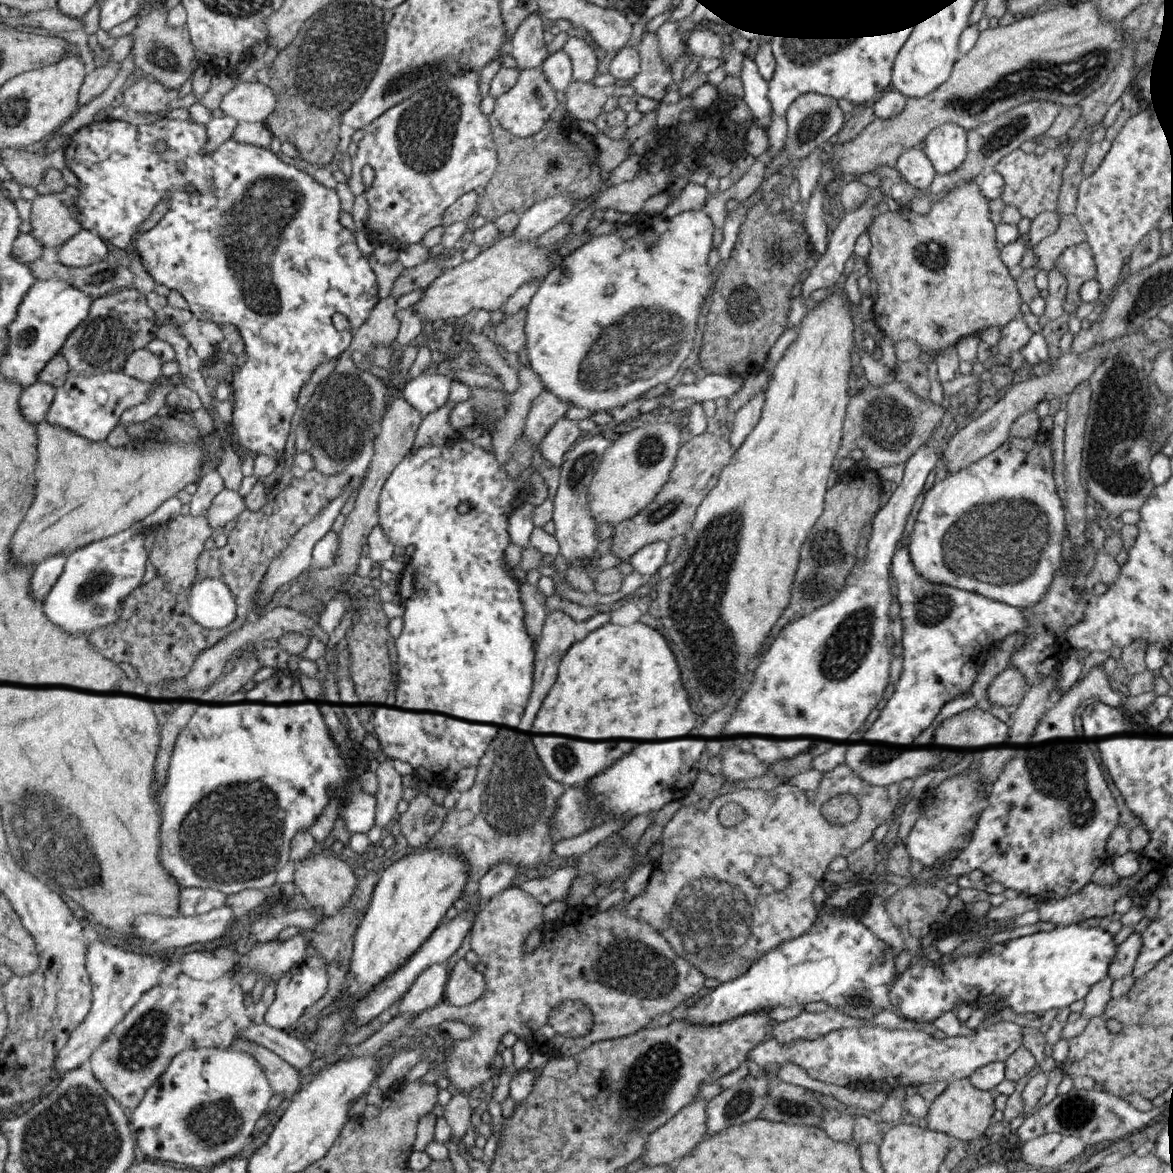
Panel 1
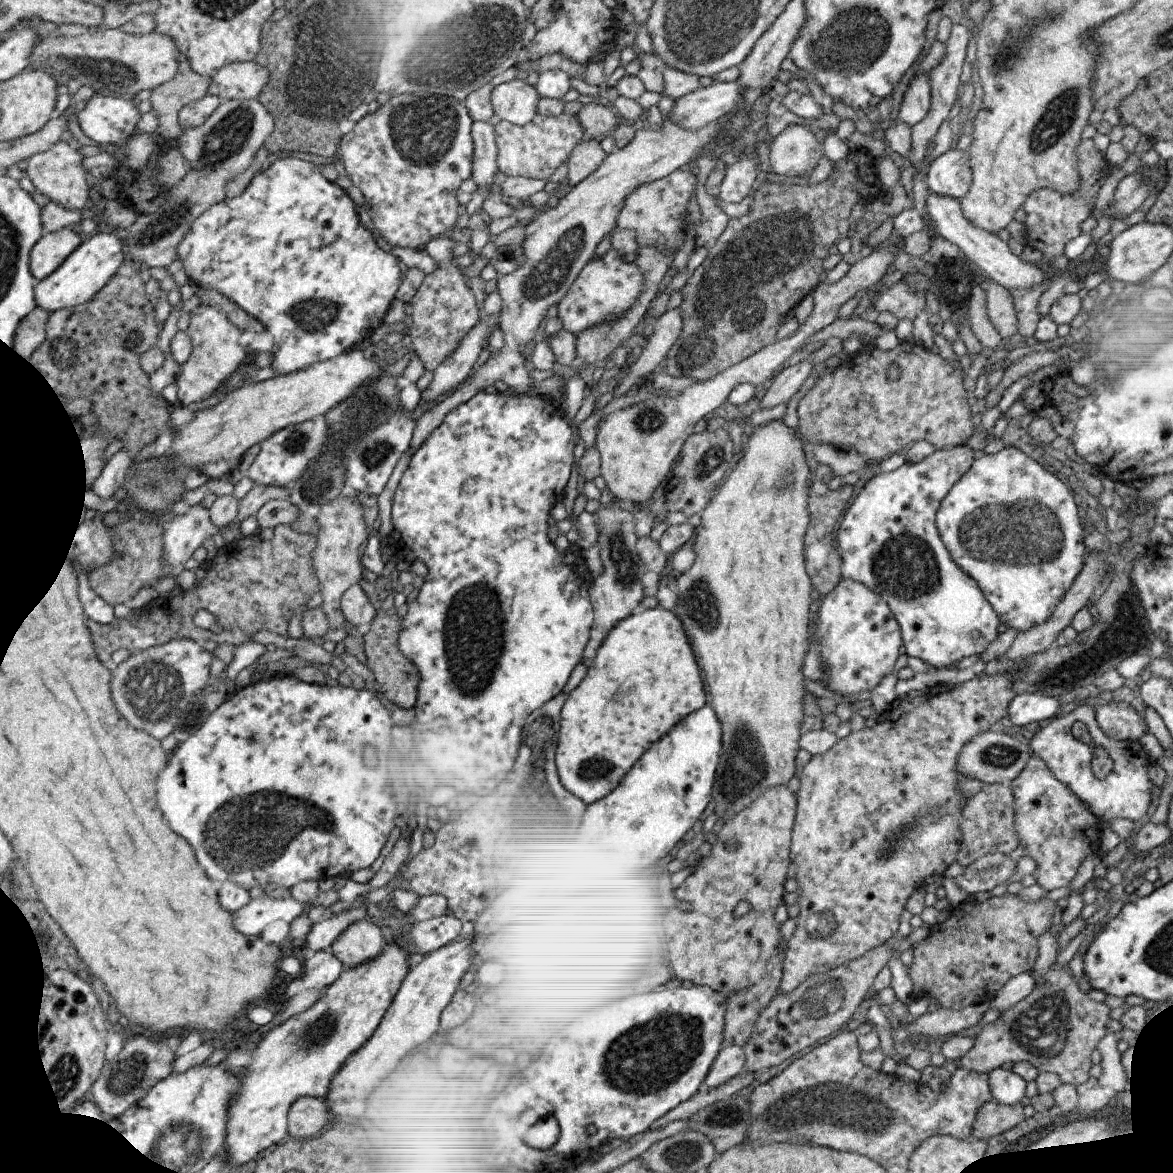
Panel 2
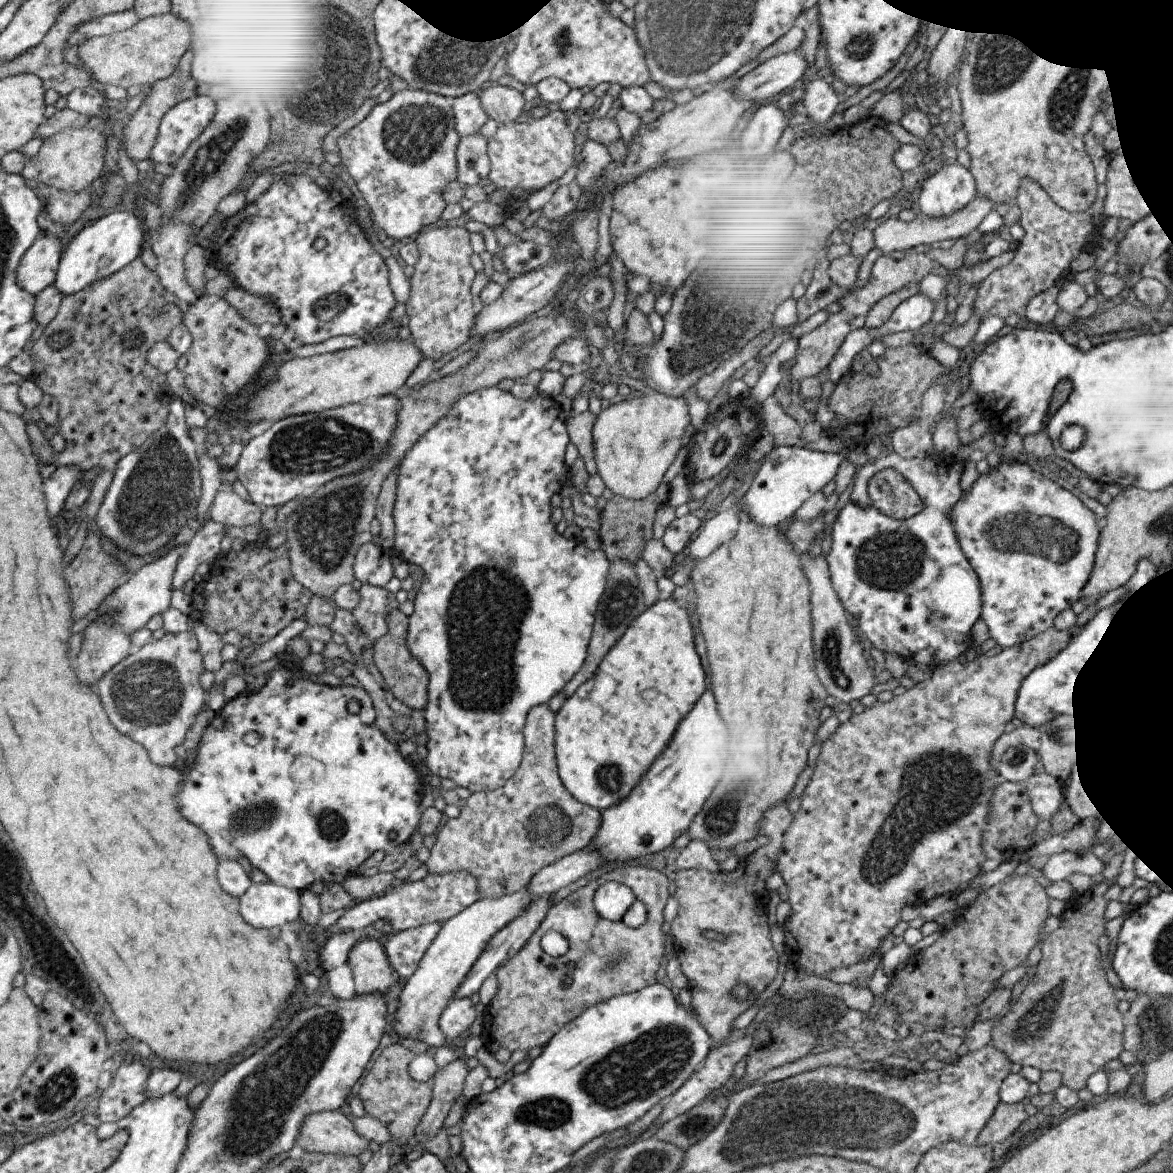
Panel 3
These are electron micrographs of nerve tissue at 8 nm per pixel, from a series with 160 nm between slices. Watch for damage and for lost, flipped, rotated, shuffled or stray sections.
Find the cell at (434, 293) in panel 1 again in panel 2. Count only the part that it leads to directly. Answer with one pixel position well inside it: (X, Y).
(556, 244)

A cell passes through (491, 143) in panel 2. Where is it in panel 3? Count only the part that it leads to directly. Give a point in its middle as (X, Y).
(472, 157)

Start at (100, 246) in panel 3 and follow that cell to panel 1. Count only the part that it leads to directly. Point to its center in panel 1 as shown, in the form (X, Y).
(53, 309)

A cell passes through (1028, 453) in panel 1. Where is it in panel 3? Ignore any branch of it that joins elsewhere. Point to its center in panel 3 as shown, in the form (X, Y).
(1033, 545)

